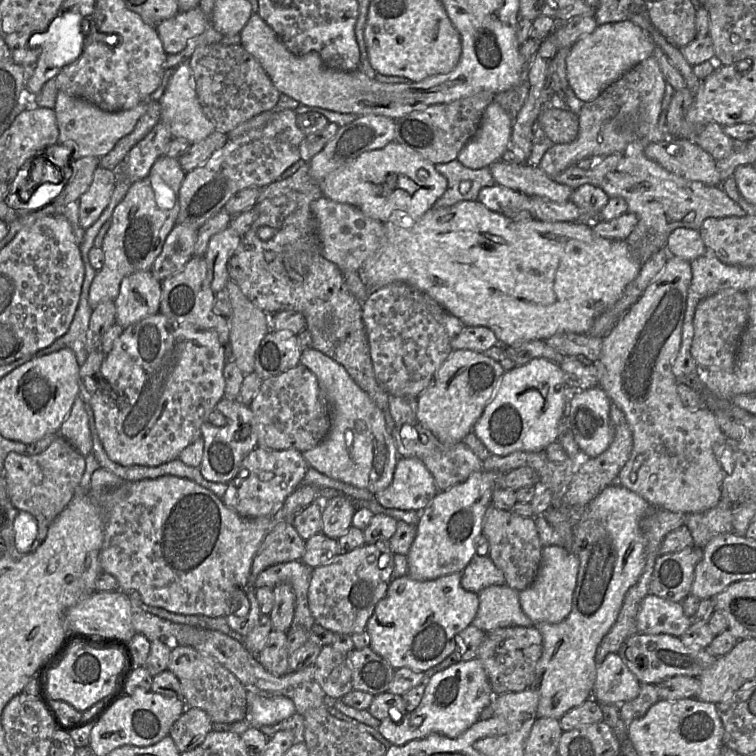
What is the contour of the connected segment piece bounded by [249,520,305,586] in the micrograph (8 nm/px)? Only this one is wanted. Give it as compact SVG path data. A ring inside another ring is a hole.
M292 521L277 523L265 536L254 556L249 584L253 586L259 573L265 568L283 562L301 560L305 551L305 540L301 538Z

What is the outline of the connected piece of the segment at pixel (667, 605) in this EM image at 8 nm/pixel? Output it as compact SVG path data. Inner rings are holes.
M651 593L642 600L637 615L637 631L643 634L669 634L680 638L693 623L693 618L685 615L682 604L665 600Z

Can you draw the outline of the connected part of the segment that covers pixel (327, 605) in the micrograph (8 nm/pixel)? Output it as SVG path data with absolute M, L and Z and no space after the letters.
M389 541L365 543L348 552L339 552L328 562L313 568L308 590L308 604L316 624L333 633L360 633L376 604L385 596L393 579L394 553Z

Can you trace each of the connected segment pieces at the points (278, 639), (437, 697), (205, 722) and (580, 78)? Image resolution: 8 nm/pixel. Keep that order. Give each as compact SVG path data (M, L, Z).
M272 630L265 647L257 655L257 660L270 674L283 676L290 672L289 656L286 632Z
M477 657L468 661L461 660L428 675L425 692L418 707L407 712L399 722L389 718L381 720L377 730L387 741L396 746L404 745L413 739L425 738L433 733L456 738L478 721L482 710L491 703L493 697L481 661Z
M186 707L185 711L172 725L169 736L180 753L191 751L199 746L212 730L213 721L199 708Z
M629 20L597 26L593 33L581 37L570 48L566 58L569 88L584 104L594 101L607 87L651 57L655 47L641 27Z

